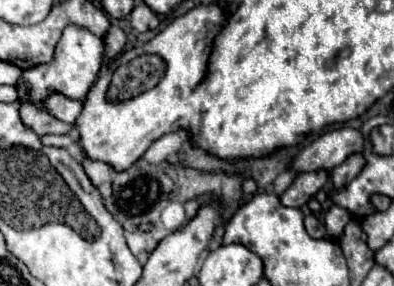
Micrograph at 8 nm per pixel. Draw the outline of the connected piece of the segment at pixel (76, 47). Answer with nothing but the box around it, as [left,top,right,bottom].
[19,26,103,106]

